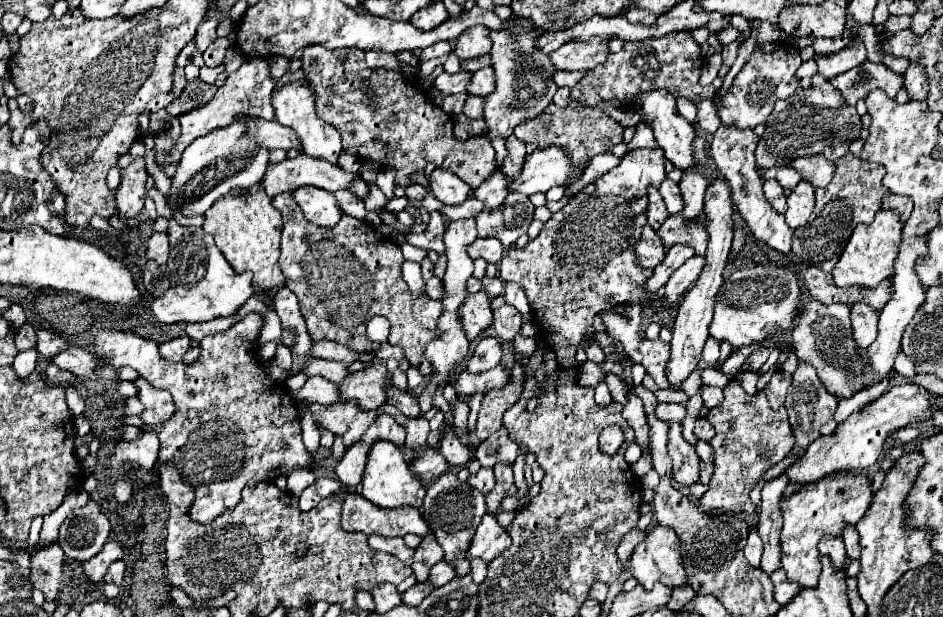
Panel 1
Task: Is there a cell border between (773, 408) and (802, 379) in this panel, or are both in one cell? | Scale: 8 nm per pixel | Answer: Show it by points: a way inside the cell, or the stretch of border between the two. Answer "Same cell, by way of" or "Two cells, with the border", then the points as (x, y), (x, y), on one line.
Two cells, with the border (787, 457), (787, 454), (795, 445), (795, 437), (788, 419), (787, 409), (784, 405), (789, 386), (793, 382), (793, 375)

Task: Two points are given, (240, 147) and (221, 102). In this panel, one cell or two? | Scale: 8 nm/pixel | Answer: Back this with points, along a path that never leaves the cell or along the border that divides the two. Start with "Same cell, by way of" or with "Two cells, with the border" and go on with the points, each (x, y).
Two cells, with the border (183, 152), (187, 146), (190, 146), (195, 141), (195, 138), (204, 136), (211, 132), (211, 130), (230, 126), (234, 121)

